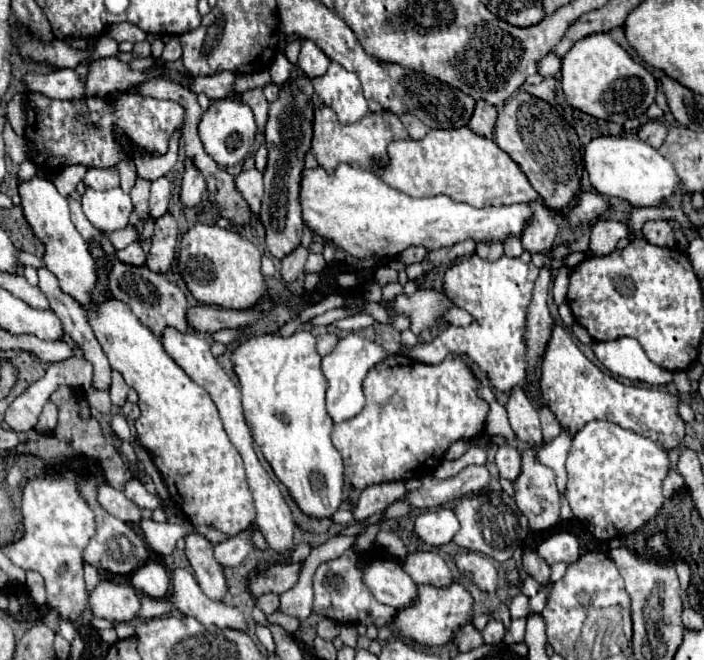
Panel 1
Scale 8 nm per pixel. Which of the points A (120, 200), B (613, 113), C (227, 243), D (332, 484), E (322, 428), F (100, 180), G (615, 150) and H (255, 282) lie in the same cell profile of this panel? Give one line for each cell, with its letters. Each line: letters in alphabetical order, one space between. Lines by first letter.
A
B
C H
D E
F
G

